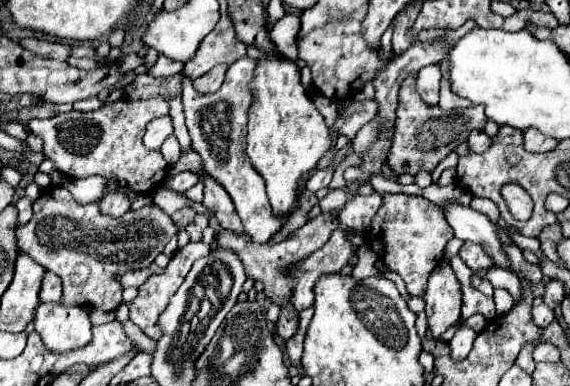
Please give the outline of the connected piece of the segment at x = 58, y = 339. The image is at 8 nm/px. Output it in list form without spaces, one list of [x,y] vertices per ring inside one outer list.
[[[40,304],[36,308],[34,330],[52,352],[68,352],[90,342],[92,324],[88,312],[80,306]]]

